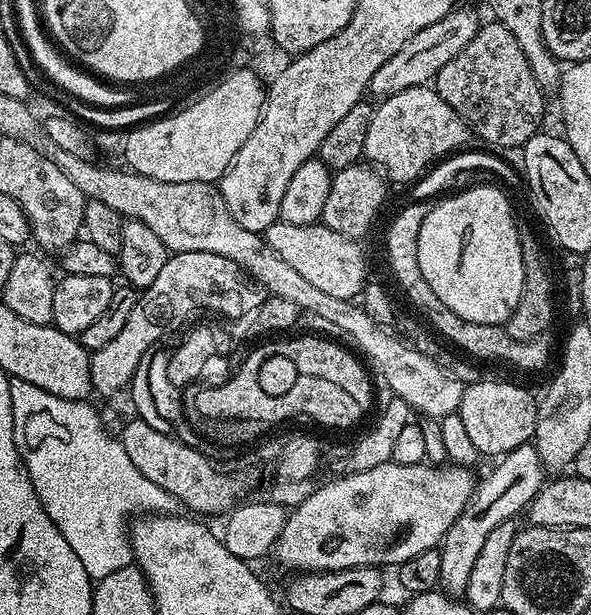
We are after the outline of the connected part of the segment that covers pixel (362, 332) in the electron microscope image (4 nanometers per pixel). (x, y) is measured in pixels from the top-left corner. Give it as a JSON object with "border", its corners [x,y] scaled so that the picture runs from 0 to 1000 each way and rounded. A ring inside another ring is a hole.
{"border":[[[102,241],[91,242],[86,257],[147,325],[174,328],[213,356],[245,363],[288,411],[374,413],[374,420],[401,426],[401,433],[413,436],[442,468],[453,468],[450,473],[457,480],[484,485],[506,501],[508,509],[519,512],[521,507],[575,533],[638,611],[641,603],[640,616],[660,628],[663,646],[682,649],[695,667],[704,672],[709,668],[711,678],[748,680],[775,670],[787,629],[775,610],[739,595],[733,582],[719,582],[719,576],[712,576],[712,569],[694,558],[680,559],[662,537],[631,524],[631,517],[624,517],[624,511],[618,511],[618,504],[604,498],[601,488],[562,485],[558,478],[536,472],[536,465],[516,459],[516,452],[509,452],[509,446],[503,446],[489,426],[475,423],[452,398],[440,379],[415,374],[415,367],[408,367],[408,361],[387,348],[387,335],[381,335],[381,322],[364,299],[266,296],[264,291],[212,273],[191,276],[164,270],[159,262],[134,257]]]}

